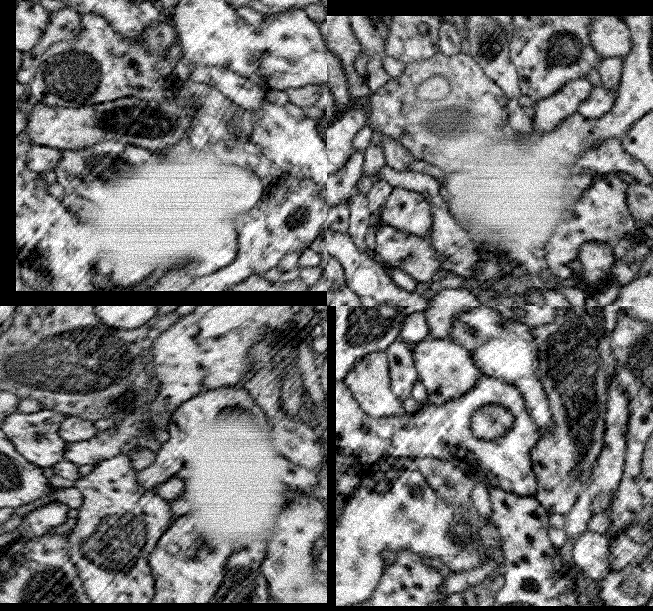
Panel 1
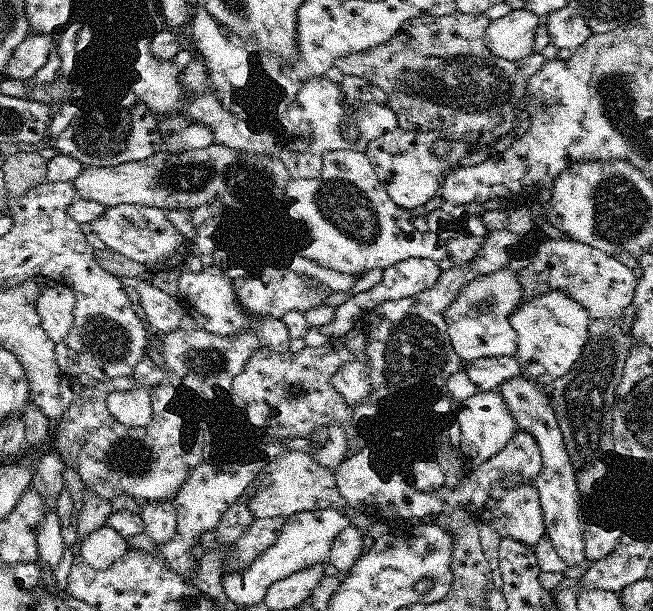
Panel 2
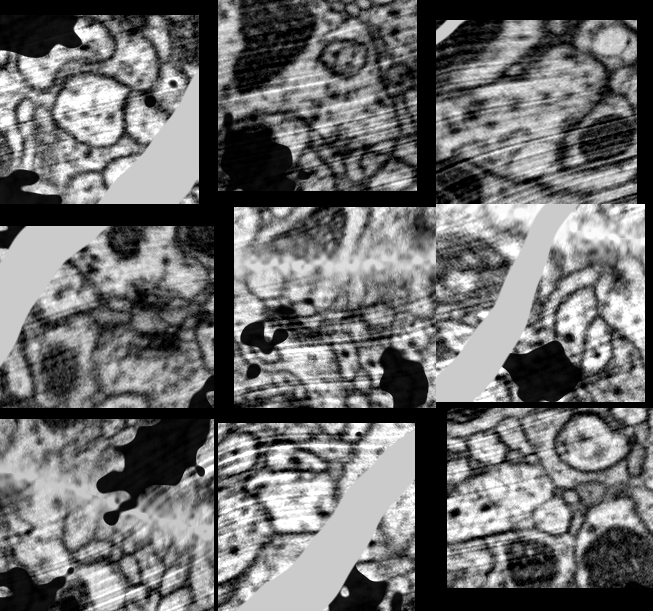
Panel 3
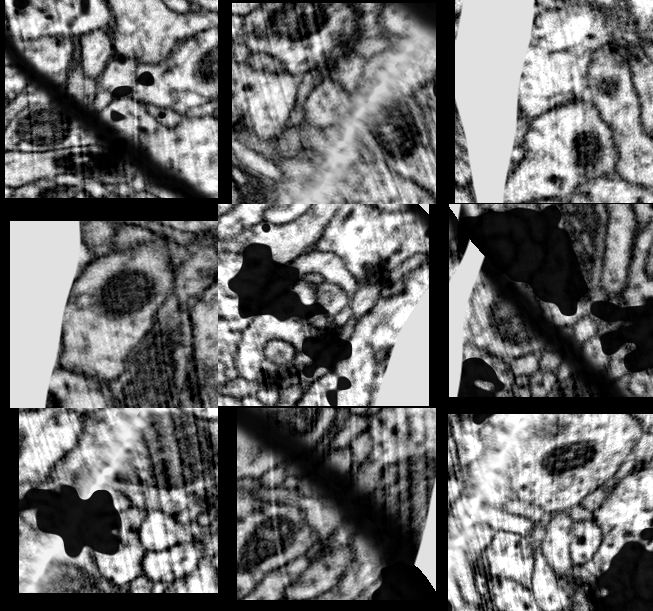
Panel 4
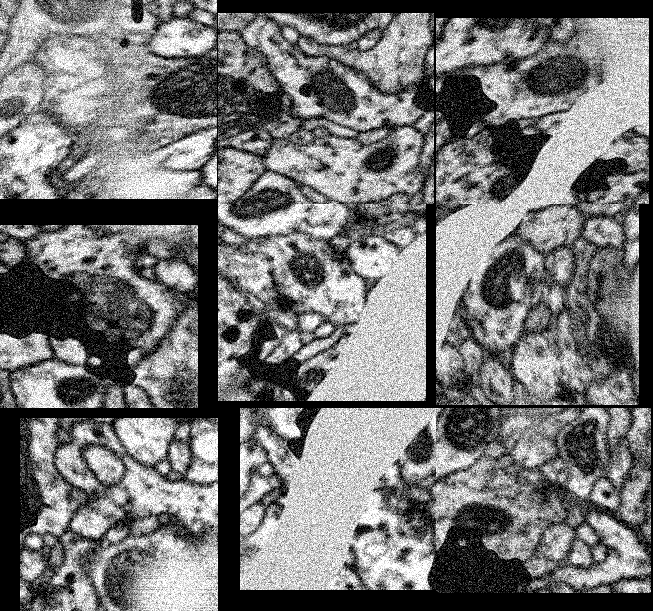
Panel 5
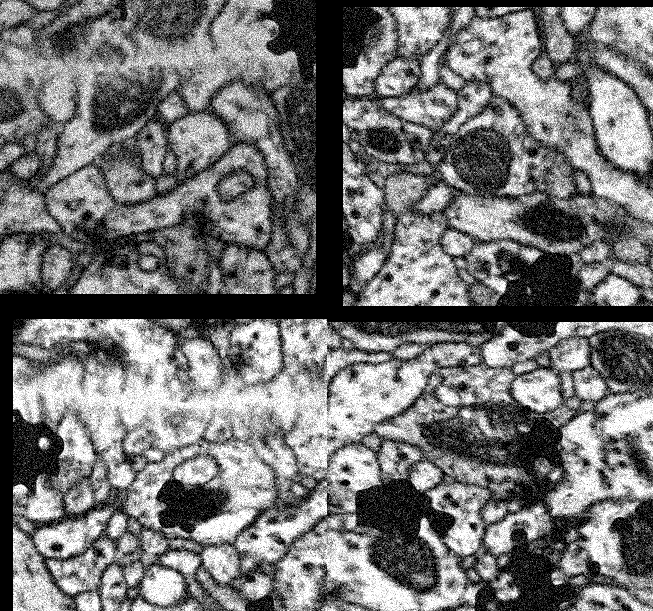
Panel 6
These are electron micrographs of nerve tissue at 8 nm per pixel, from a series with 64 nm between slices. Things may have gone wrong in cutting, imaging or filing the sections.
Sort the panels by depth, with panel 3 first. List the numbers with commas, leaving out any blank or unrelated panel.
3, 2, 6, 1, 4, 5

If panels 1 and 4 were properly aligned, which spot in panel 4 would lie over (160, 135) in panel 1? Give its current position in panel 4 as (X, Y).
(117, 179)

